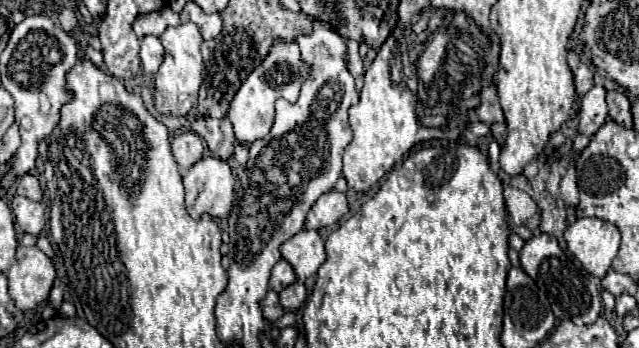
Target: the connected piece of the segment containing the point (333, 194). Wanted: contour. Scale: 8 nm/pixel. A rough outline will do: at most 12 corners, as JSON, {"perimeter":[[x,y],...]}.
{"perimeter":[[344,192],[322,194],[304,228],[326,228],[348,214]]}

